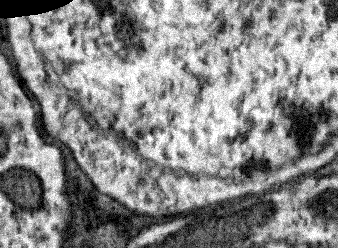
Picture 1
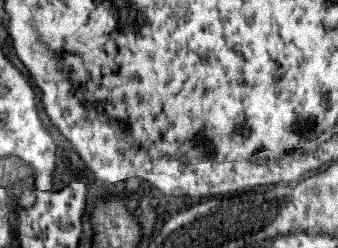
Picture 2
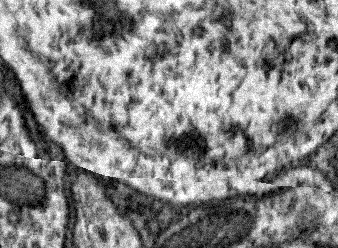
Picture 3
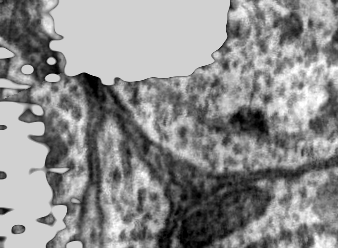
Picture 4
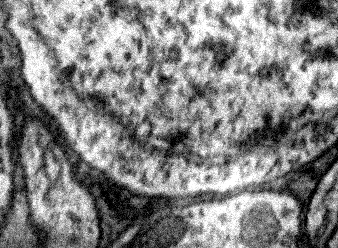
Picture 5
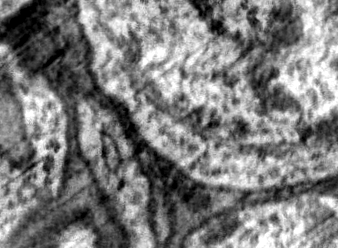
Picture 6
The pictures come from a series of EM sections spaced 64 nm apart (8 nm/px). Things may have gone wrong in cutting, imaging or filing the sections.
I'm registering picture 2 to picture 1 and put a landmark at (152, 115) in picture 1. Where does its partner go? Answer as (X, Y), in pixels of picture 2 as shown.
(152, 105)

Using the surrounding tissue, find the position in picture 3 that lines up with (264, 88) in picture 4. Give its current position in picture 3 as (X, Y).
(198, 109)

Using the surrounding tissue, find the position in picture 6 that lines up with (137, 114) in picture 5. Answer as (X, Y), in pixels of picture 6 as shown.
(199, 110)

